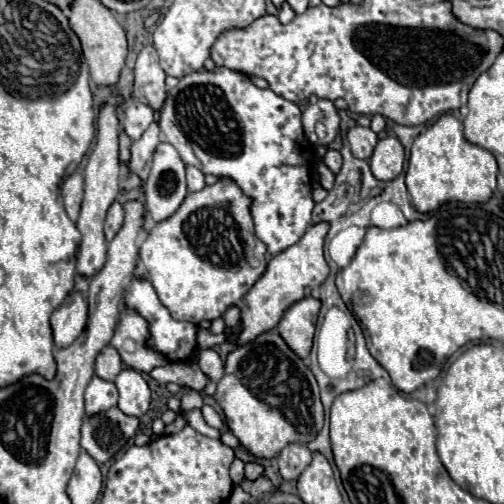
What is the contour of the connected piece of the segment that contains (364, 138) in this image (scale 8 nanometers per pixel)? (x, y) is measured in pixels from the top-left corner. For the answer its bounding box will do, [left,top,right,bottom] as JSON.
[348,127,376,159]

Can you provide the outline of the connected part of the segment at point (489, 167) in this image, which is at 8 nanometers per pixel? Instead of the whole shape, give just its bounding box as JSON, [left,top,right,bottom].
[406,115,498,214]

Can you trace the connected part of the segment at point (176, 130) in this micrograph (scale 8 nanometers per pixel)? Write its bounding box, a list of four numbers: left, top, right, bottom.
[158,69,316,255]

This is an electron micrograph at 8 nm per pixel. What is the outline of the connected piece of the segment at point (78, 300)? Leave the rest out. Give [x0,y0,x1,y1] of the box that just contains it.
[50,293,88,347]

